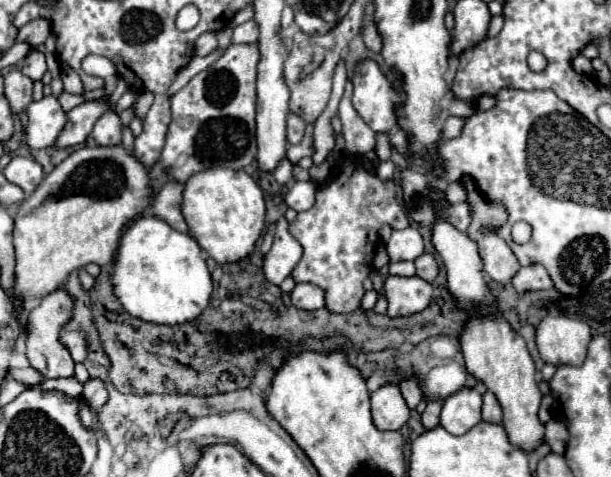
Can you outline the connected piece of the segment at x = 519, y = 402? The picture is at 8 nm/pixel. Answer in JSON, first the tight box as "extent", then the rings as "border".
{"extent":[459,316,545,452],"border":[[[487,316],[487,320],[471,320],[471,324],[463,328],[463,336],[459,340],[461,340],[461,350],[465,356],[469,374],[481,380],[495,394],[495,398],[499,400],[503,408],[503,428],[509,436],[509,442],[521,448],[523,452],[533,452],[535,448],[539,448],[545,440],[545,426],[539,422],[539,416],[537,416],[541,406],[541,392],[535,380],[535,362],[525,346],[525,340],[509,326],[507,320],[503,320],[503,316]]]}

